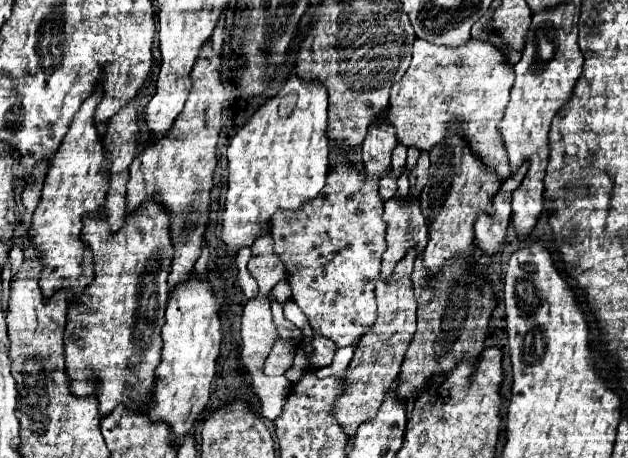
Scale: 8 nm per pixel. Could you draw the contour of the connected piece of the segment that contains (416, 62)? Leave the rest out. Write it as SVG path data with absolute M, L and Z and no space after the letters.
M416 39L408 71L390 91L388 121L396 131L398 145L430 153L446 139L448 127L460 123L462 141L482 165L504 183L510 177L510 167L498 137L498 123L504 117L512 83L512 65L508 65L502 51L488 41L470 39L462 49L444 49Z

